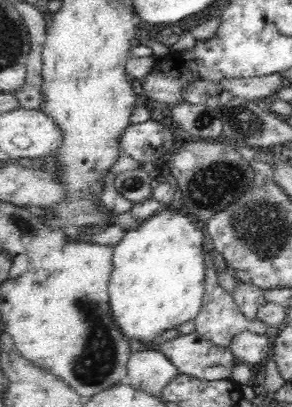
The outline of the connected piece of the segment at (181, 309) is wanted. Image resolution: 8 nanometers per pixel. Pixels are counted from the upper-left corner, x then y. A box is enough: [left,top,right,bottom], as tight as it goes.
[108,210,204,348]

